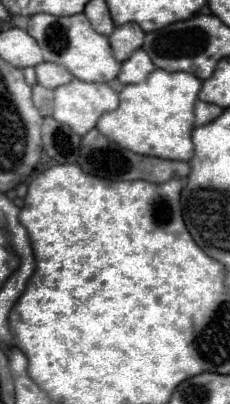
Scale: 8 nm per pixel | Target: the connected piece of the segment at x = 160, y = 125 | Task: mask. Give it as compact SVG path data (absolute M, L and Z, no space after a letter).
M156 68L150 74L150 82L140 82L140 84L122 84L118 76L110 82L88 82L88 84L108 84L116 94L118 94L118 108L112 112L106 112L98 120L98 130L108 136L114 144L120 144L122 148L128 148L136 154L144 156L158 156L158 158L168 158L168 160L190 160L192 158L192 128L194 128L194 102L198 98L202 82L192 76L190 72L164 72Z

